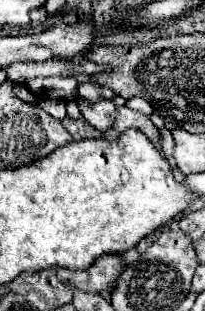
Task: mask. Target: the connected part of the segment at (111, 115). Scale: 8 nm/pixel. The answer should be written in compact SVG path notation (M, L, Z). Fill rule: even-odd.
M82 100L80 112L82 112L84 120L100 132L108 130L116 120L116 106L110 100L102 100L102 102L94 102L94 104L88 100Z

